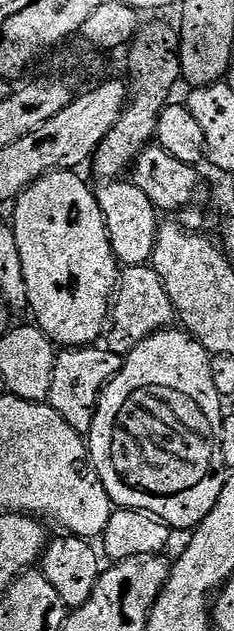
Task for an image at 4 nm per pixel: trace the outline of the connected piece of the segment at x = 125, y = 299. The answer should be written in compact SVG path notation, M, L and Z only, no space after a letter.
M150 264L122 267L109 311L109 325L105 330L106 349L115 354L129 355L133 348L137 348L137 344L141 344L158 330L174 327L176 322L173 300L169 300L169 292L165 292L165 284L161 276L157 276L155 267Z

